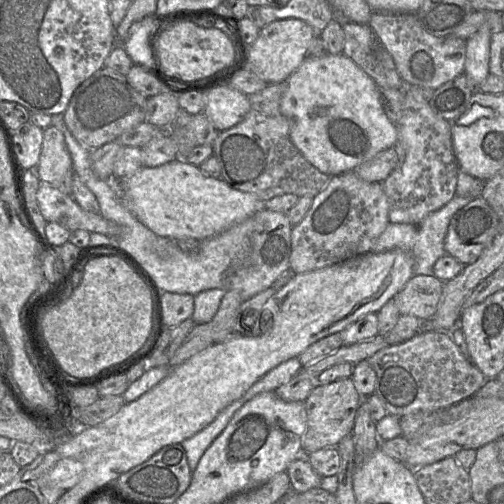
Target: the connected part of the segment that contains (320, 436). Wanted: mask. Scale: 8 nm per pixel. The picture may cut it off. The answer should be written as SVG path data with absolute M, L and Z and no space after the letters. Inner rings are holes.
M351 377L315 386L304 401L307 413L306 431L302 440L304 454L327 447L337 447L340 440L352 432L362 398Z

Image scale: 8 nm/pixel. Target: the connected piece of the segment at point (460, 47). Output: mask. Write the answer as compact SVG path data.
M373 12L368 25L391 54L405 86L436 90L464 73L466 40L428 33L414 13Z

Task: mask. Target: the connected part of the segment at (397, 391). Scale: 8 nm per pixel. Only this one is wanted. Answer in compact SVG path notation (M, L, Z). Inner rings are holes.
M422 330L408 341L388 345L366 360L376 373L374 394L381 399L388 414L398 417L449 407L473 396L487 380L460 352L450 331Z

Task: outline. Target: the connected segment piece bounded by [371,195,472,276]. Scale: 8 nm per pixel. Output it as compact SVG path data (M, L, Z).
M455 195L446 205L426 216L423 220L413 224L389 223L385 231L379 236L372 252L382 253L400 249L411 254L414 258L414 275L432 276L435 262L446 254L444 242L448 226L454 214L470 203L472 199Z

